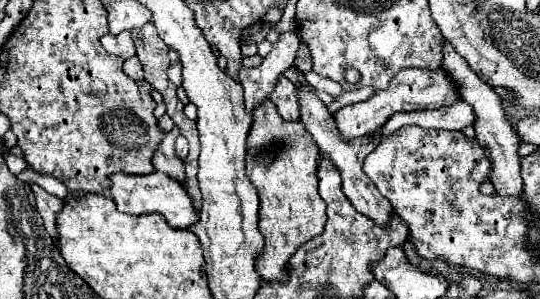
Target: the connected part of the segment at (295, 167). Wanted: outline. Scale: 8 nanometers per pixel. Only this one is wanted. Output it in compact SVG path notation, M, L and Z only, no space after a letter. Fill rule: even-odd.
M265 98L253 110L253 126L247 138L246 174L259 190L259 232L265 238L263 254L257 258L257 272L265 282L285 280L287 262L295 250L321 234L325 228L325 202L317 190L319 148L309 138L301 120L285 122L279 118L273 102ZM277 146L271 162L261 162L259 154Z

